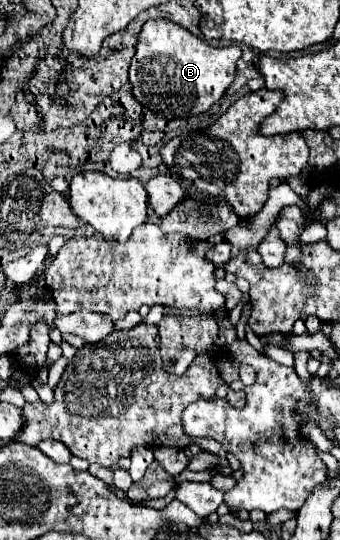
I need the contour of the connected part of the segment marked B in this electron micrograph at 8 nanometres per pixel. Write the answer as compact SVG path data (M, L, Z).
M150 19L144 23L136 55L130 65L130 83L134 97L152 113L166 119L188 119L208 111L230 87L236 77L240 47L210 47L184 27L166 19Z

